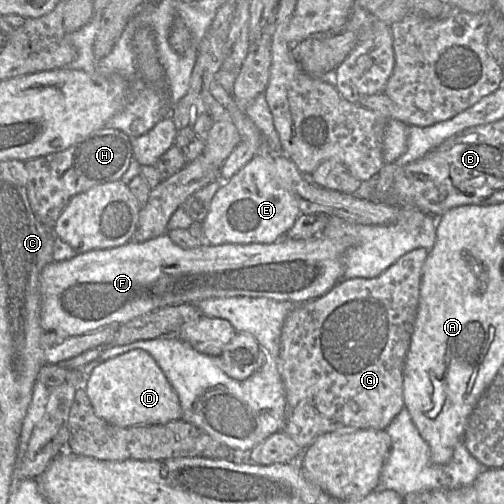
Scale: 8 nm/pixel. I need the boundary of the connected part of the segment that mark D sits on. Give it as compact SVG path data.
M142 349L102 362L86 378L83 386L96 415L115 426L164 424L182 417L177 393L153 357Z

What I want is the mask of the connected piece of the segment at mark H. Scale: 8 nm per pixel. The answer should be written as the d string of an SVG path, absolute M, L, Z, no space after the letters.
M102 127L67 149L25 161L28 173L27 193L35 215L53 226L69 200L93 186L119 180L133 157L130 137L121 130Z

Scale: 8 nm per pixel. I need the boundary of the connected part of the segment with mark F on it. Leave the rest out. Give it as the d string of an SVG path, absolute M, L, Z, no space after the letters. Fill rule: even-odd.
M165 233L156 238L144 241L130 242L118 247L107 249L95 249L84 253L78 253L73 258L65 261L53 261L49 263L42 270L41 273L41 312L40 322L45 332L56 332L60 336L74 336L90 331L97 330L108 325L121 325L136 317L147 314L153 310L181 304L194 304L201 300L215 297L234 297L234 296L248 296L248 297L265 297L278 301L287 301L292 303L302 303L326 294L333 288L343 276L344 269L344 254L346 250L353 243L351 236L344 236L341 238L330 239L321 235L317 235L310 239L291 239L287 235L281 237L273 243L248 243L248 244L234 244L225 243L221 245L211 245L202 242L199 246L192 249L183 249L176 245L169 236Z

